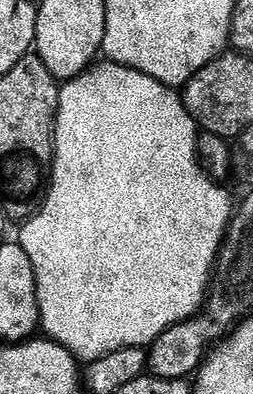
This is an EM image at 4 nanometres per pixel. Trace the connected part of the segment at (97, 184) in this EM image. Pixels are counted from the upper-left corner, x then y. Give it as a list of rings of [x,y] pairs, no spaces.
[[[108,61],[98,62],[61,87],[57,110],[57,134],[53,136],[53,174],[47,187],[45,202],[30,219],[20,224],[21,248],[31,257],[35,273],[37,300],[41,314],[40,330],[53,342],[66,347],[78,361],[94,358],[93,343],[105,345],[148,345],[160,337],[171,325],[183,322],[202,310],[211,286],[213,264],[217,261],[219,244],[225,239],[225,230],[233,219],[235,199],[224,191],[220,182],[210,179],[197,160],[199,128],[185,108],[184,98],[174,88],[165,87],[155,77],[139,73],[130,67]]]

